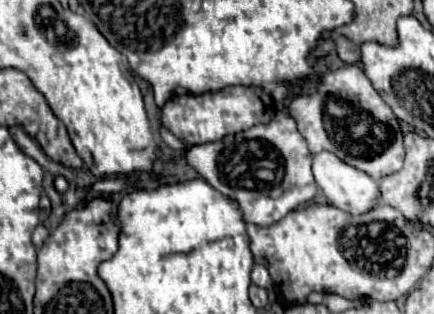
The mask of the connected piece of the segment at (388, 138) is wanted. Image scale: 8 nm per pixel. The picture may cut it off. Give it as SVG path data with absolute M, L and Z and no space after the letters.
M359 65L327 73L317 93L291 99L289 113L295 117L299 133L303 133L311 151L331 151L373 179L393 175L403 167L405 147L399 121Z

